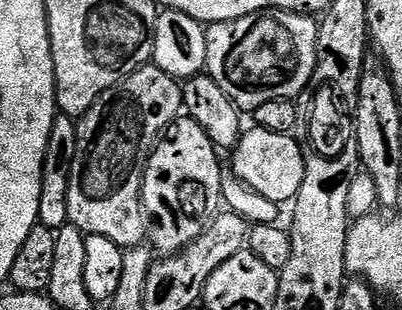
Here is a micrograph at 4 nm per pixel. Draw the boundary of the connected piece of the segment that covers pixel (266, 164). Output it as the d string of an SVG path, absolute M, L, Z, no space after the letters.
M252 126L239 136L239 143L233 148L230 166L239 182L249 189L269 197L269 201L280 205L290 204L305 181L305 161L298 138L281 133L269 133L269 129Z

